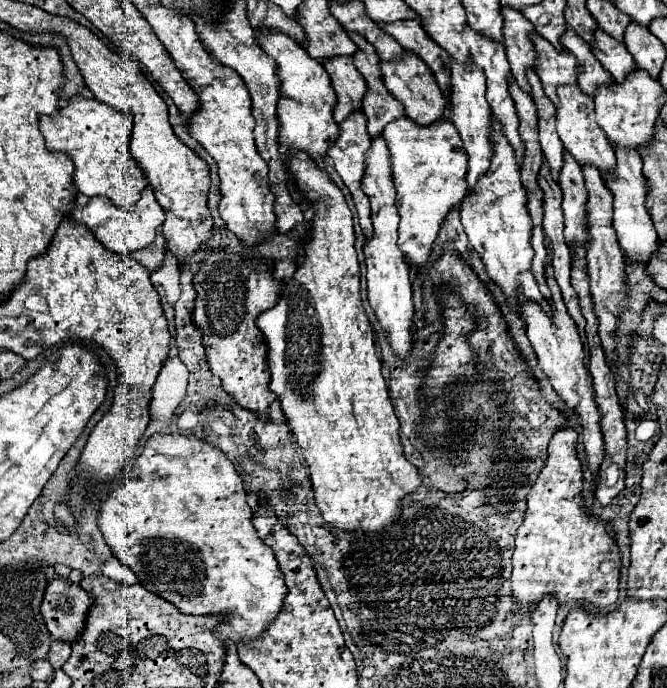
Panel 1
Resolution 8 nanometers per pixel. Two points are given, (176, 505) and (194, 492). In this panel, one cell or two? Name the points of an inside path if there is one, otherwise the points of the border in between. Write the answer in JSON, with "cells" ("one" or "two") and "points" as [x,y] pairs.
{"cells":"one","points":[[180,492]]}

